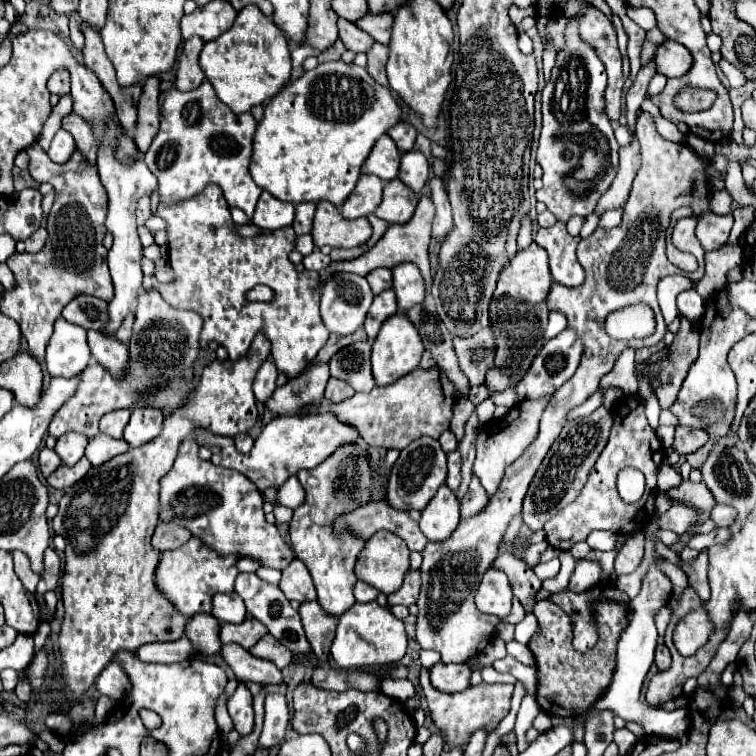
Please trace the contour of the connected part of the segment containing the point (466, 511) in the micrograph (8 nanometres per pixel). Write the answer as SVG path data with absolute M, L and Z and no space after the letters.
M472 474L468 492L466 492L466 496L462 498L462 508L460 508L460 510L462 510L462 518L478 514L478 512L486 506L486 500L488 500L488 496L486 496L486 492L484 492L480 480Z

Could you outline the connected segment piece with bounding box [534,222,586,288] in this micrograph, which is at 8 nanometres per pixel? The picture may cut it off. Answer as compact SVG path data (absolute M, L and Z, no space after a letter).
M556 222L550 228L540 228L534 236L534 242L538 242L542 248L546 248L550 256L550 270L556 284L574 288L580 286L586 278L580 262L576 260L576 246L580 238L574 238L568 234L566 224Z

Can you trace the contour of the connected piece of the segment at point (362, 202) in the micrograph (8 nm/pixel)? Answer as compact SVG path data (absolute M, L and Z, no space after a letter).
M362 174L354 192L342 204L342 216L352 220L352 218L372 214L382 200L382 188L384 188L384 182L378 176Z

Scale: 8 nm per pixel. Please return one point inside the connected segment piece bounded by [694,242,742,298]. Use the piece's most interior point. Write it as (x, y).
(717, 263)

